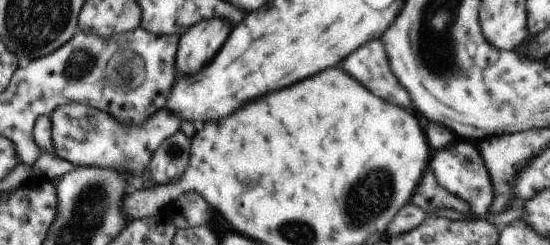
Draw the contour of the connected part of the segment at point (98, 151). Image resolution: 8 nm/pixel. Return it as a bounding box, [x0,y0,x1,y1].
[50,104,181,176]

